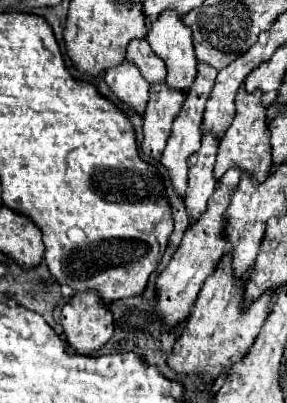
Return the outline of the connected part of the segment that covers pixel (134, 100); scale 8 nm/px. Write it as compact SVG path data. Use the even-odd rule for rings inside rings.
M123 59L119 67L105 71L105 81L121 101L129 103L139 113L145 111L145 103L149 99L149 93L147 93L149 83L143 81L143 75L139 75L139 67Z

